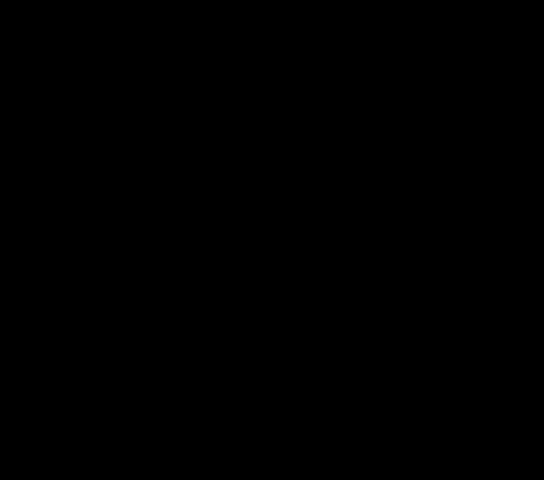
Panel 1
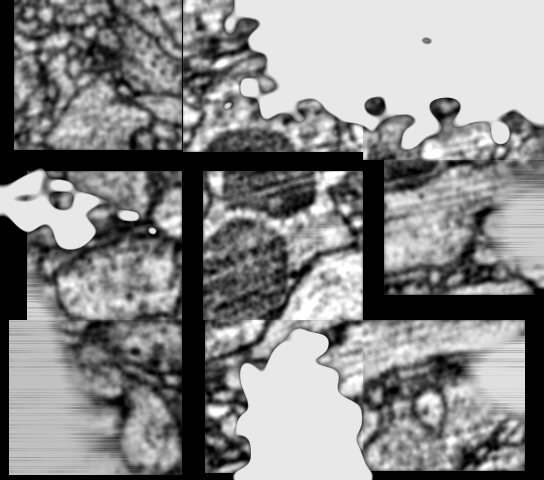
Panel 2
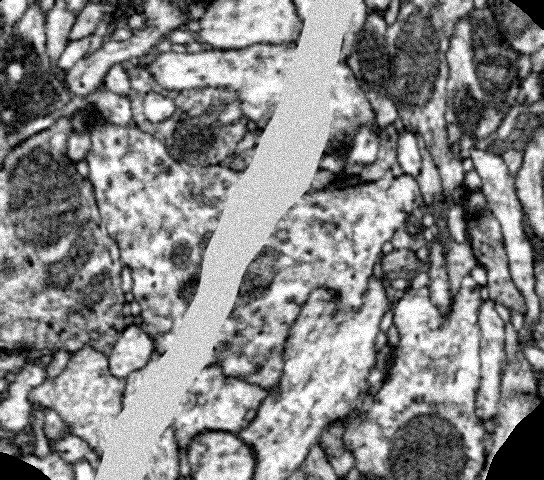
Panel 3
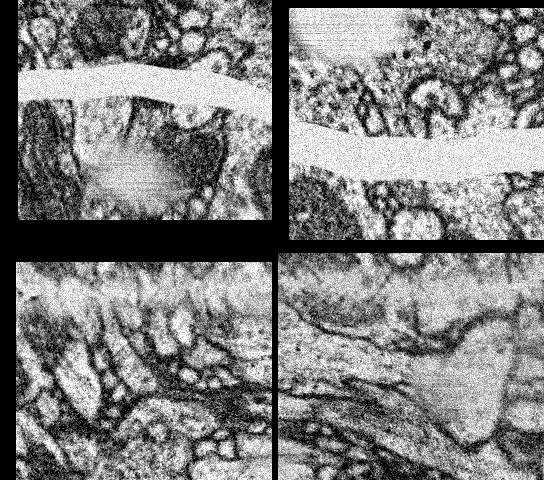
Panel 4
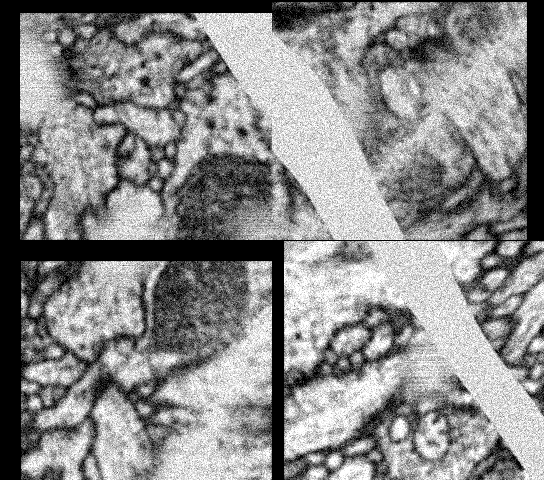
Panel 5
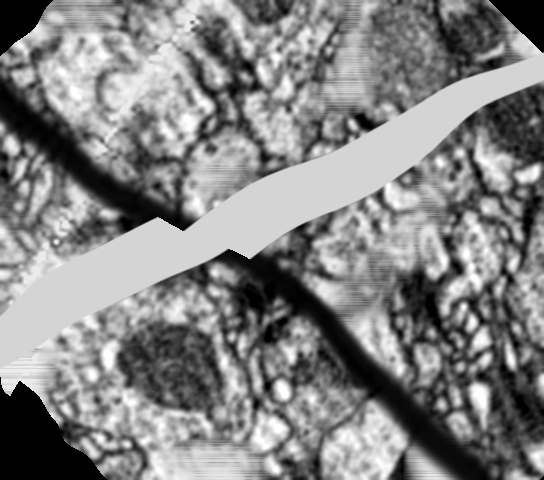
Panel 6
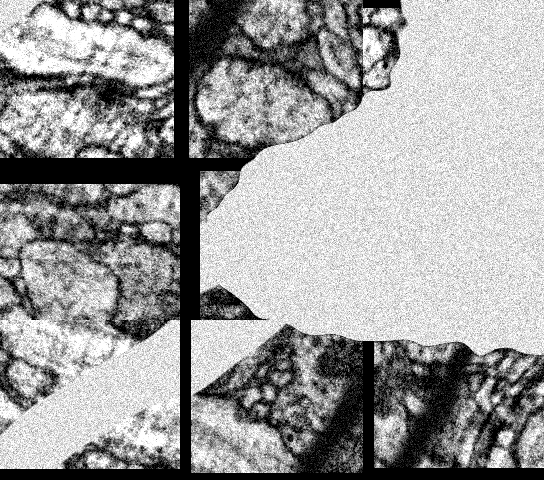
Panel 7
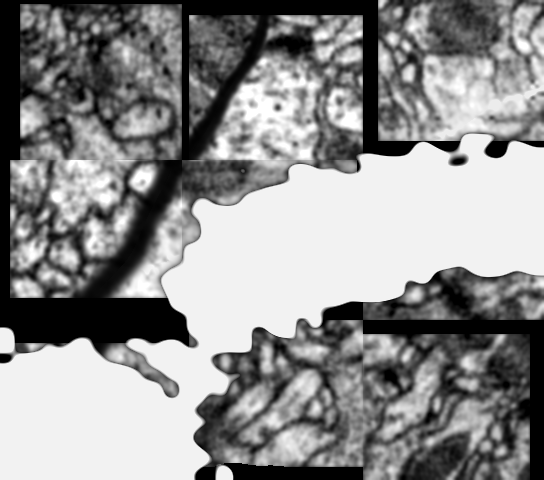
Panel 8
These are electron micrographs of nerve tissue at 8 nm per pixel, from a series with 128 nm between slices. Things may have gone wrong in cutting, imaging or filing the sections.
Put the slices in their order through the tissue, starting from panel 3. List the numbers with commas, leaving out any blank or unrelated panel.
3, 8, 4, 5, 2, 7, 6

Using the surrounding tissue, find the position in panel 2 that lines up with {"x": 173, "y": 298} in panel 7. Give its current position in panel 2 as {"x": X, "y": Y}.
{"x": 379, "y": 154}

